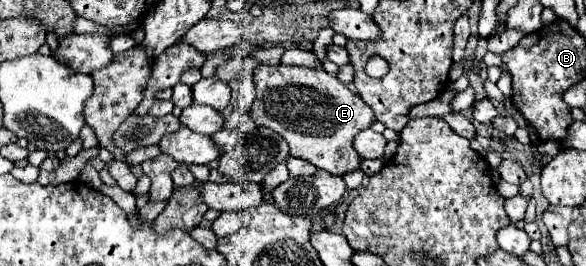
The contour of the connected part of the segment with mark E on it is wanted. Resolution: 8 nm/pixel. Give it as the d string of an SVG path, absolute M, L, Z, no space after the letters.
M261 64L253 72L253 82L257 96L251 118L257 126L265 126L281 134L291 148L291 156L303 158L337 176L361 168L363 158L353 148L353 138L355 134L371 128L375 114L371 106L367 106L363 98L349 90L337 76L305 66Z

